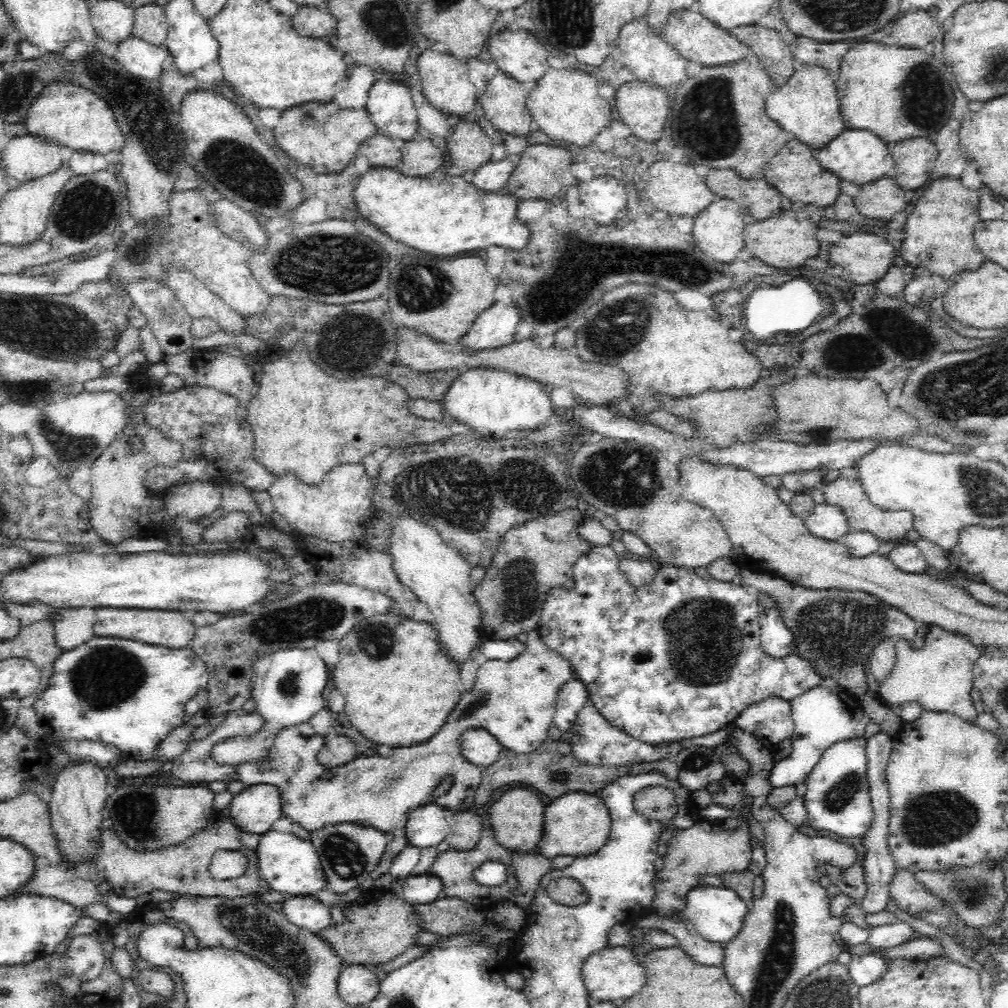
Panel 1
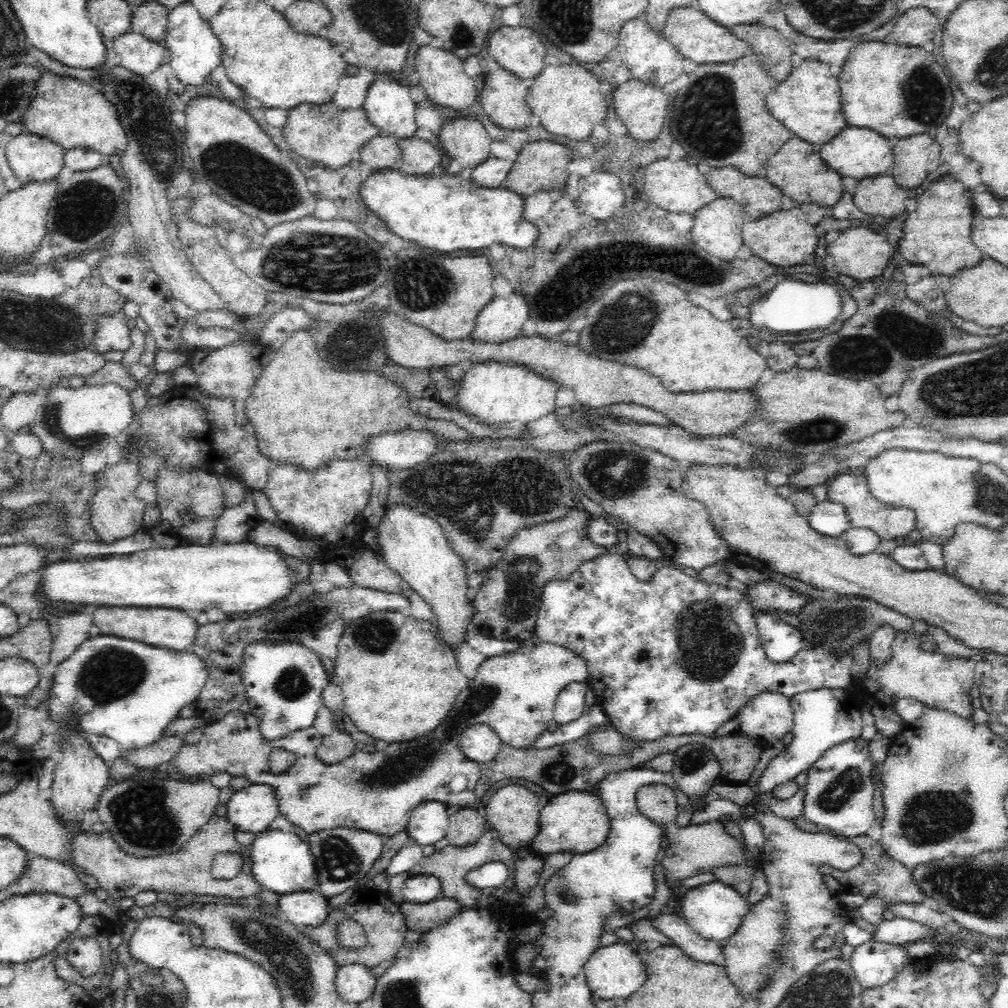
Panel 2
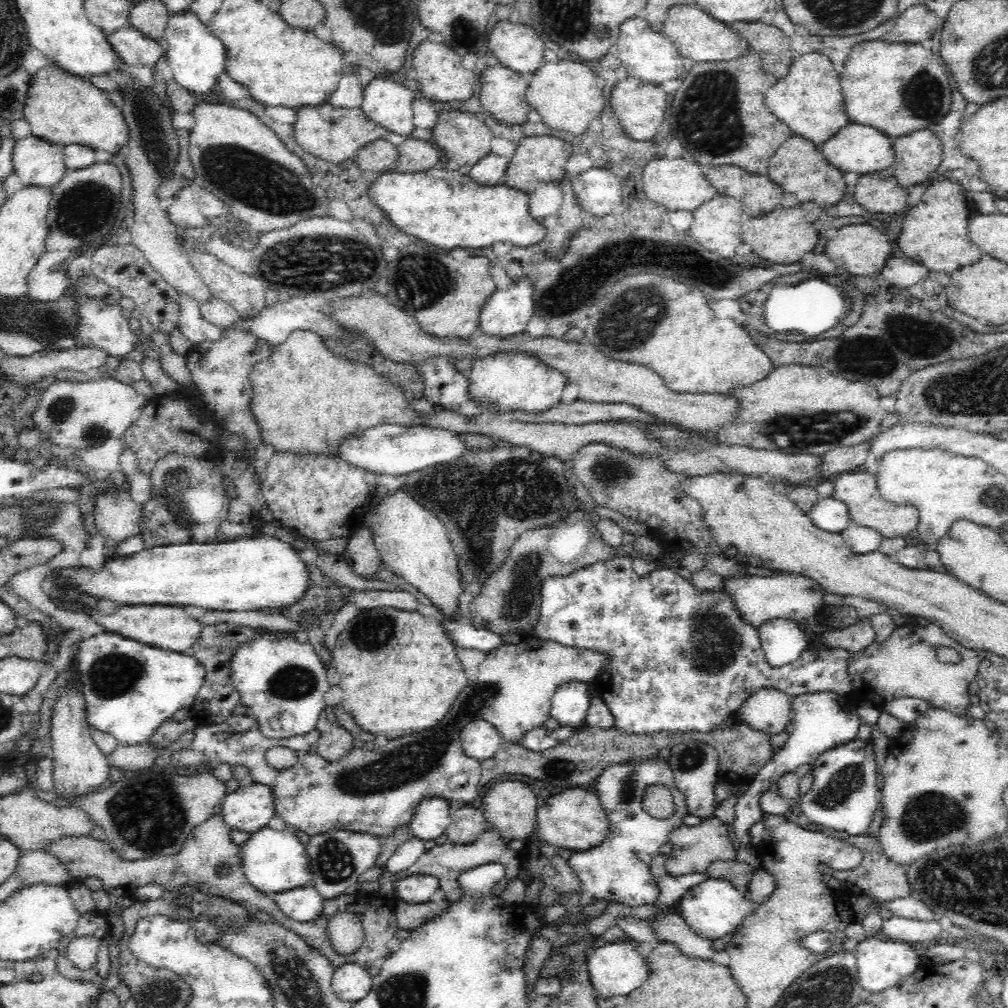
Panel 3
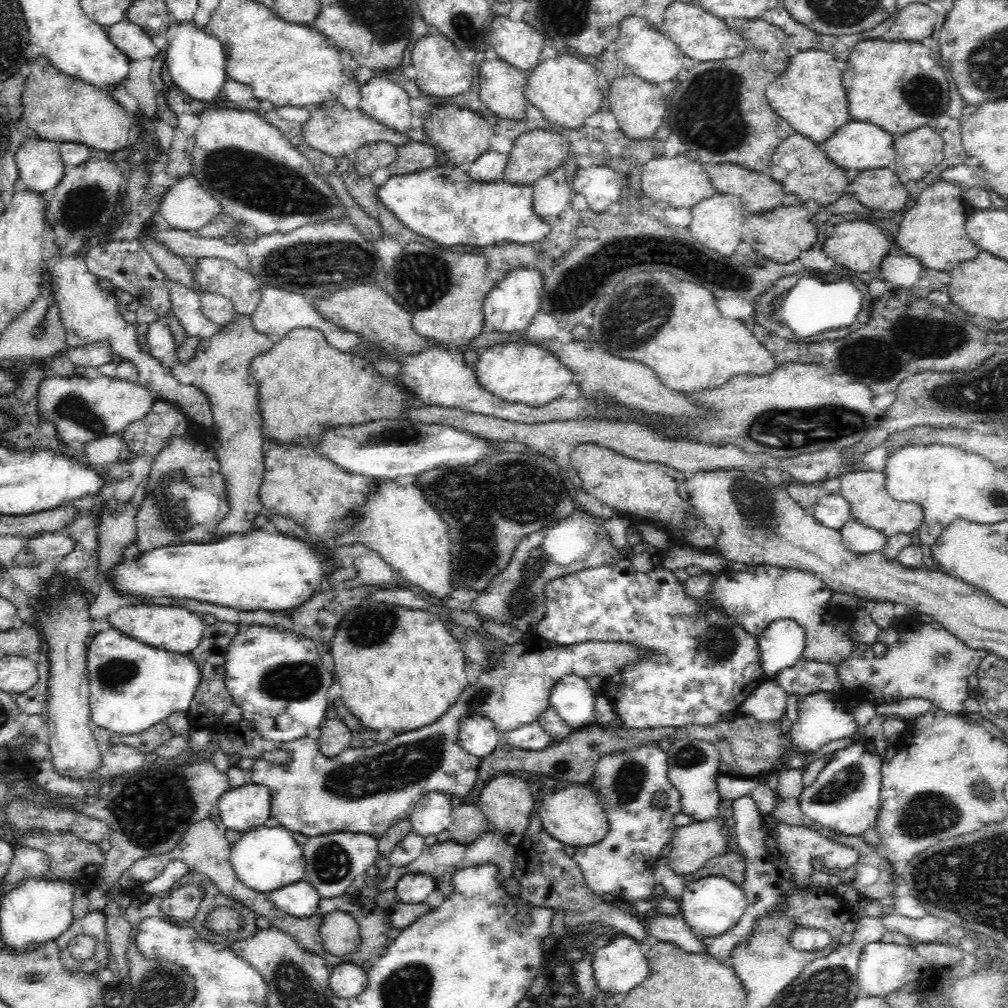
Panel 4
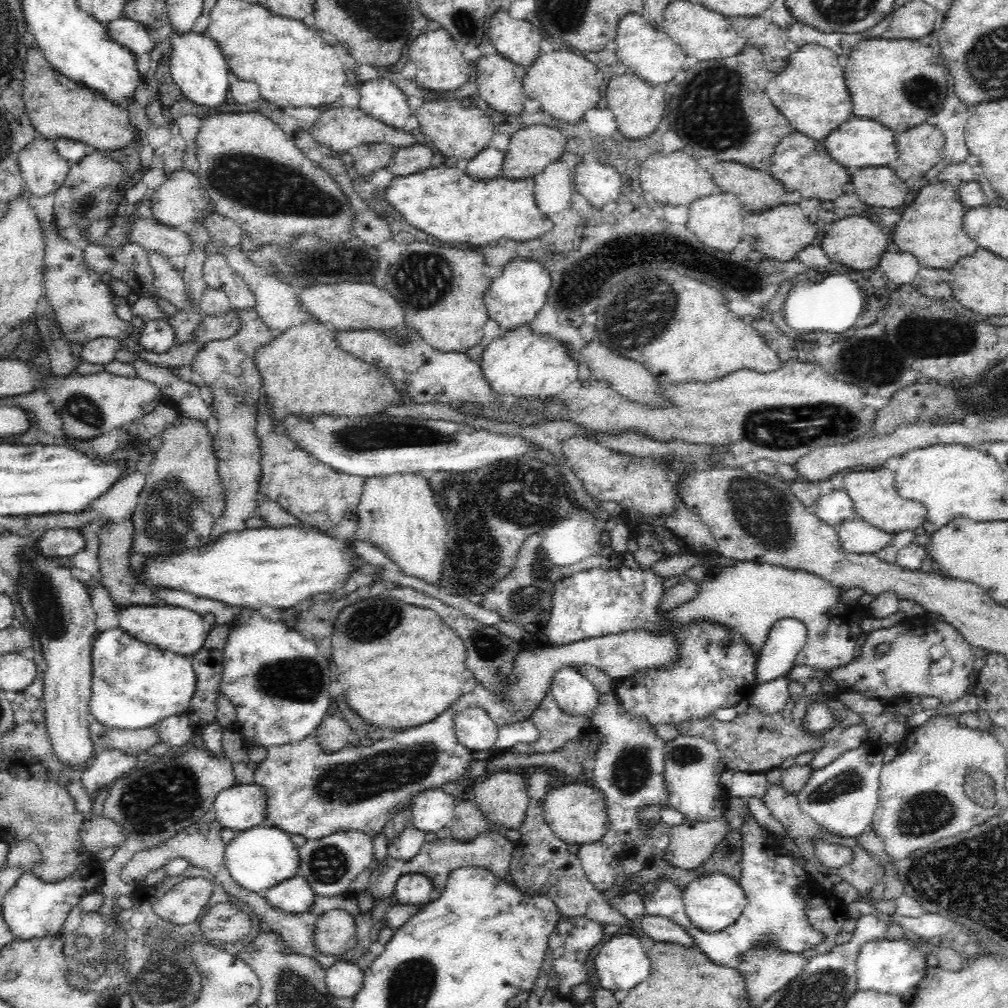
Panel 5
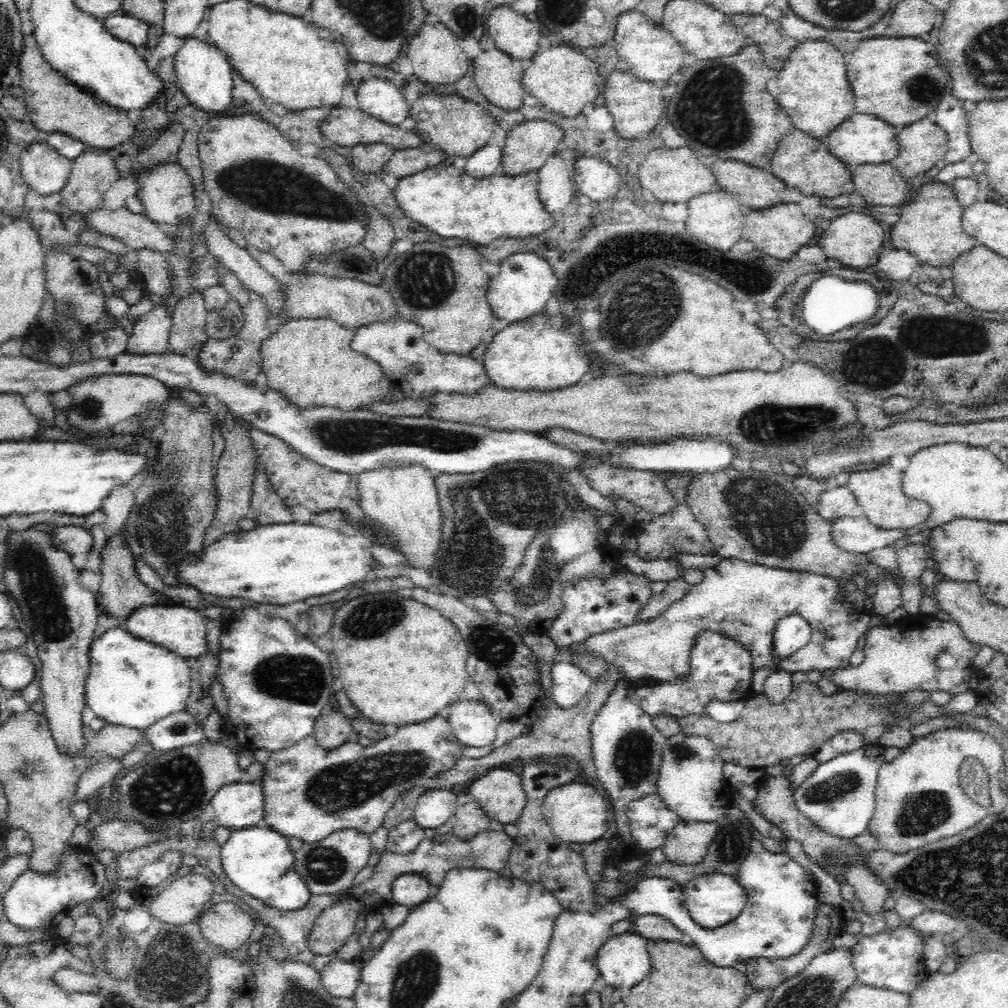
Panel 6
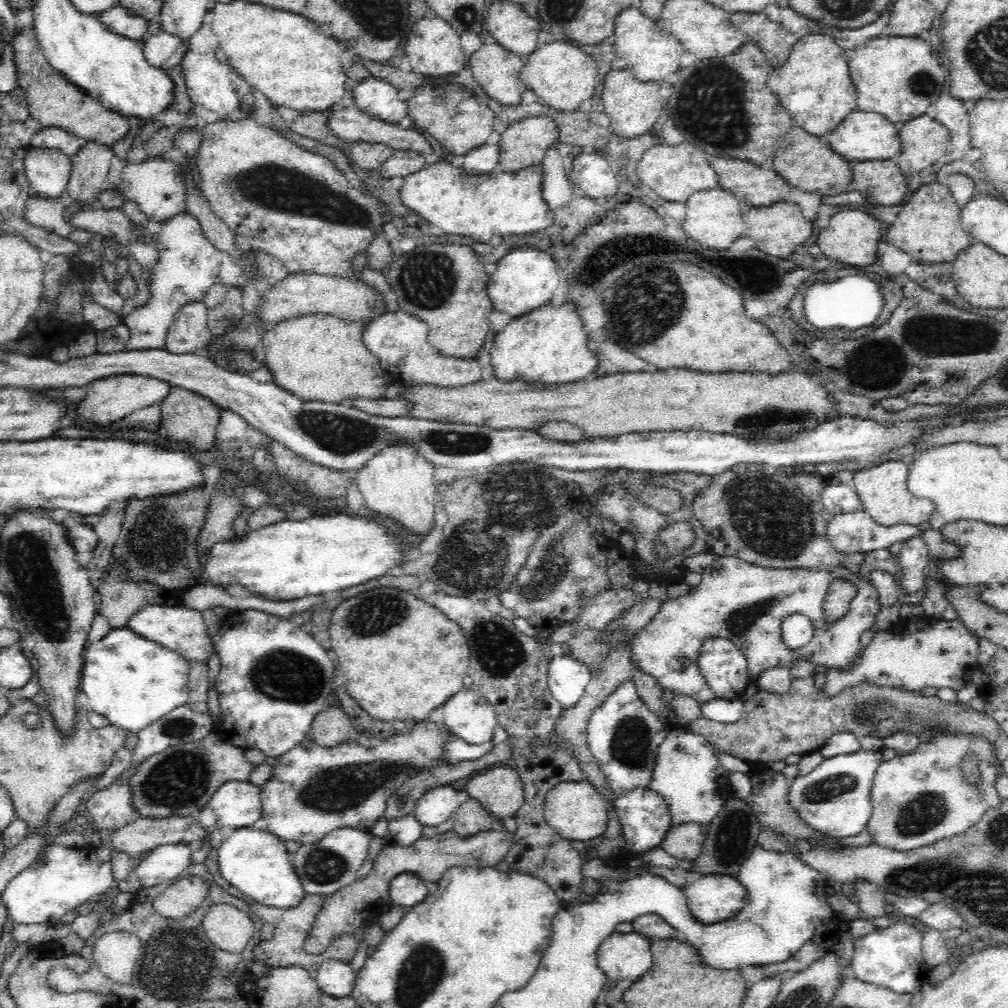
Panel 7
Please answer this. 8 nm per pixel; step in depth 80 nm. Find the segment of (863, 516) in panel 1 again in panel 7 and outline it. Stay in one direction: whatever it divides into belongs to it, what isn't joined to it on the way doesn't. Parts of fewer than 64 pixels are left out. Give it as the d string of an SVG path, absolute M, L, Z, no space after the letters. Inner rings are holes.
M886 461L880 465L853 472L852 486L861 501L862 510L879 525L919 525L928 521L934 504L926 498L918 498L909 492L907 475L909 465L902 461Z

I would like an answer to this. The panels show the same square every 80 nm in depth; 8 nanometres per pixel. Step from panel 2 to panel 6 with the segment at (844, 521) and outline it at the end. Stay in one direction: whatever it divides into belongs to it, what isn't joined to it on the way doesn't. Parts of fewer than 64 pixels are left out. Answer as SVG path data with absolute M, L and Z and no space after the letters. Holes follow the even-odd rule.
M846 485L834 488L830 492L824 491L815 508L818 514L830 524L843 516L858 513L857 501Z

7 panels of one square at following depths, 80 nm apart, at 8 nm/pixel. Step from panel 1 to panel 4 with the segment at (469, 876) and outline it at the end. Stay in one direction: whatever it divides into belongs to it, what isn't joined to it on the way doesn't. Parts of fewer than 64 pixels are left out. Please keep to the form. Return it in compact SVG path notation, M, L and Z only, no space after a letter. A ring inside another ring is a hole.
M491 828L475 842L468 845L460 845L448 839L443 843L436 843L434 846L425 846L419 858L416 858L416 860L408 864L408 866L404 868L390 868L390 873L386 876L386 880L379 885L382 889L392 889L397 886L397 882L402 877L408 874L431 875L435 878L437 889L440 890L444 898L446 898L448 894L452 892L452 877L459 869L490 864L494 864L500 869L497 880L503 885L505 880L513 876L516 852L514 846L507 844L505 836Z

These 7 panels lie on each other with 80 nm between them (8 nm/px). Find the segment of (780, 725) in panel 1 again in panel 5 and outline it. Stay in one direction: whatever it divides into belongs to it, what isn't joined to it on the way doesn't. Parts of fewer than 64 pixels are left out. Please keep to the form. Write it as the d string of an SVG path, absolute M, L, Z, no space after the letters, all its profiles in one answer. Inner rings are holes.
M778 677L776 680L757 684L746 703L747 708L754 707L762 715L773 715L783 708L788 699L788 681L786 677Z

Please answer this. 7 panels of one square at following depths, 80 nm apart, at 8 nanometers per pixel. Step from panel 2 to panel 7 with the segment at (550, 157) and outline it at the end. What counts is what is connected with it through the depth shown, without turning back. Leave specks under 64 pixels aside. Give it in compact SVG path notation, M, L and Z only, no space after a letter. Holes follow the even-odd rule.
M550 116L526 117L521 121L513 122L500 135L498 171L515 173L530 165L540 165L546 151L558 143L558 135L559 127Z

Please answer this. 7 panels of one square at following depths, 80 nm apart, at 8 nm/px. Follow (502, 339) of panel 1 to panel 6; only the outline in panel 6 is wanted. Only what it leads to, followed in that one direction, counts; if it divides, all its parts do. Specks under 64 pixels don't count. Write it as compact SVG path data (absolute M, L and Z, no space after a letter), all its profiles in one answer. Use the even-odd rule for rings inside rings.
M513 253L499 265L500 271L489 280L485 296L492 316L506 320L509 325L542 313L546 301L556 292L556 274L552 272L552 266L536 254L524 253Z

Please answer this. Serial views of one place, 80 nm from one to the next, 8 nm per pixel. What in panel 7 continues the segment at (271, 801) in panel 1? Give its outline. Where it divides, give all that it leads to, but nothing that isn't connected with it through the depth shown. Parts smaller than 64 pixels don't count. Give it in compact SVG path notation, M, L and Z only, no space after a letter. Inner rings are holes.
M226 781L212 795L208 806L217 818L217 827L242 829L262 818L261 787L250 781Z

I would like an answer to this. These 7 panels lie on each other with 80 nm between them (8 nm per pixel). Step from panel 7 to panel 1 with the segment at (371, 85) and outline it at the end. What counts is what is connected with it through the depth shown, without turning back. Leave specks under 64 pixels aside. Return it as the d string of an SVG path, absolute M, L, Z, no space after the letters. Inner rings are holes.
M380 79L372 85L365 108L378 133L401 143L417 136L415 103L410 87Z

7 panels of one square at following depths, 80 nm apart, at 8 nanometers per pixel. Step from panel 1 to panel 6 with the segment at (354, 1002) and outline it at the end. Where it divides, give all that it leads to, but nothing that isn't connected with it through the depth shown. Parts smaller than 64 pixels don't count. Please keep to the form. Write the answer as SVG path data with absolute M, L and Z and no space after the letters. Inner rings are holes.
M342 959L332 960L321 971L321 974L324 988L333 997L338 998L349 997L352 999L361 980L360 968L357 963L350 963Z

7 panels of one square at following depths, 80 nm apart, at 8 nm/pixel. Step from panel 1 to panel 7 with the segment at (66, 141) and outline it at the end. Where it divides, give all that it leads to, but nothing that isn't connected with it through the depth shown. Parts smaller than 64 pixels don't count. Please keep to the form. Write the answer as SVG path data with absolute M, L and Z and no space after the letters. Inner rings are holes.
M18 28L13 38L13 47L18 73L16 83L25 93L30 118L38 120L40 128L58 127L78 138L84 138L86 142L96 142L107 147L125 138L132 130L133 121L127 116L104 107L98 97L91 97L83 89L70 83L47 62L33 28Z

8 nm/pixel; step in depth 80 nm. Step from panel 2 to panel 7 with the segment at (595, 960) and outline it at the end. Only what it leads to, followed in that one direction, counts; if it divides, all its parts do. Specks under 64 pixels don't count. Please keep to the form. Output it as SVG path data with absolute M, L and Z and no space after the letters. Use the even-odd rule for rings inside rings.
M614 931L598 948L598 967L606 974L606 980L611 985L620 980L638 980L638 976L644 976L650 970L650 964L650 944L646 937L638 933Z

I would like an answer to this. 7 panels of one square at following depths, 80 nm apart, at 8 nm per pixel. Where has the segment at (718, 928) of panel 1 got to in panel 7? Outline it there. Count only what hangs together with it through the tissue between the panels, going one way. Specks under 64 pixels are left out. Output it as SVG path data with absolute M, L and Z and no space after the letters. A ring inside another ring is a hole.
M726 874L701 875L698 880L687 882L682 888L690 913L705 925L716 924L736 916L748 903L748 894L742 884L738 879Z

